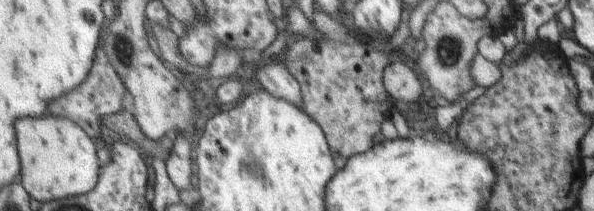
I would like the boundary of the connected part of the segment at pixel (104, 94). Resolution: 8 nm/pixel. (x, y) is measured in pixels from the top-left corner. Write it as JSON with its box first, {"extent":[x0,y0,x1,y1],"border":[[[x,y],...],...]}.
{"extent":[50,46,130,138],"border":[[[102,46],[97,47],[97,58],[94,59],[92,69],[88,77],[86,77],[85,82],[82,83],[82,87],[78,87],[70,95],[64,95],[60,99],[60,105],[54,99],[50,111],[54,115],[62,115],[62,117],[74,119],[80,127],[85,128],[88,135],[94,135],[95,138],[98,138],[100,131],[102,131],[102,117],[114,115],[114,113],[122,111],[125,107],[124,102],[128,98],[130,98],[128,87],[122,81],[121,75],[118,75],[114,64],[110,63],[109,55],[104,51],[104,46]]]}

